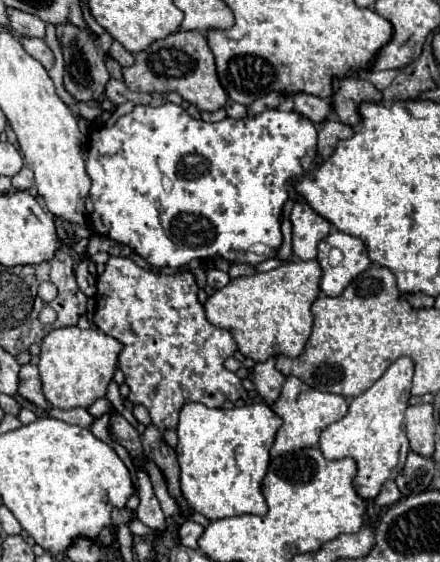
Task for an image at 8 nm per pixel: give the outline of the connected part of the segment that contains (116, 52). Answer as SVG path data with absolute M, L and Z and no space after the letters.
M114 42L114 44L112 44L110 56L112 56L120 66L132 66L132 64L134 64L134 54L128 52L120 42Z

